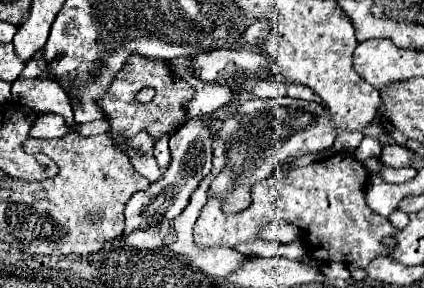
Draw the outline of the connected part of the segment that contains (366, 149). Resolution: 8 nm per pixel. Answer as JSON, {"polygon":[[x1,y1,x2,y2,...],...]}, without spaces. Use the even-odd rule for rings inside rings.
{"polygon":[[364,137,358,148,356,148,356,152,354,152,354,156,356,156,357,160,365,160,369,157,380,156,382,152,382,146,378,140,370,137]]}

